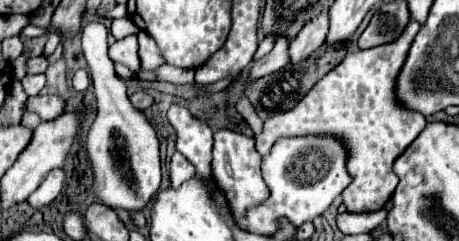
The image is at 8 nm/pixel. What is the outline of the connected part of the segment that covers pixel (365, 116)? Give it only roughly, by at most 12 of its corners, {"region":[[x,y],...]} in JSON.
{"region":[[420,25],[346,55],[254,135],[334,135],[352,213],[382,209],[426,125],[394,95]]}

